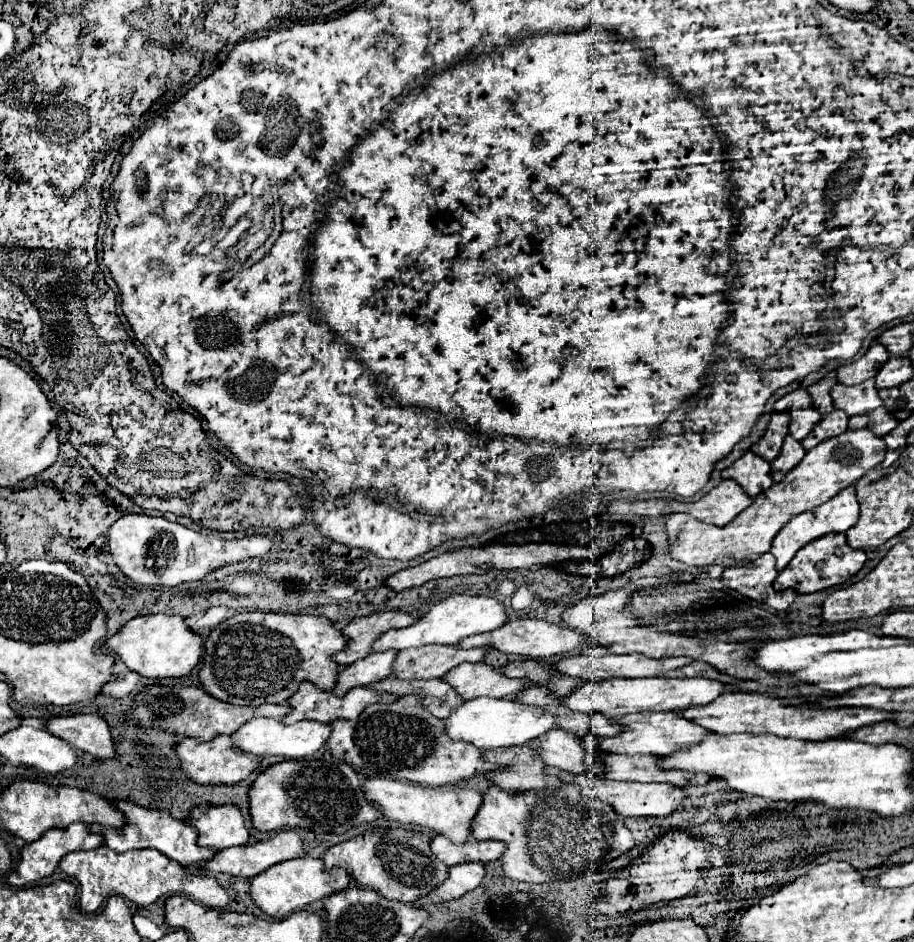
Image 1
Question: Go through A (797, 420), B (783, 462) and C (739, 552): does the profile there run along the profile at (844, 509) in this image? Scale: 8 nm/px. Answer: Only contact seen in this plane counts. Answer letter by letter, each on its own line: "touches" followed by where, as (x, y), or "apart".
A: apart
B: apart
C: touches (807, 510)

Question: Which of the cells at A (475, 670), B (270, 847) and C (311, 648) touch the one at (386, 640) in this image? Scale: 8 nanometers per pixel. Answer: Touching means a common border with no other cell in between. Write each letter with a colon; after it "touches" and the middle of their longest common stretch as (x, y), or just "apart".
A: apart
B: apart
C: apart

